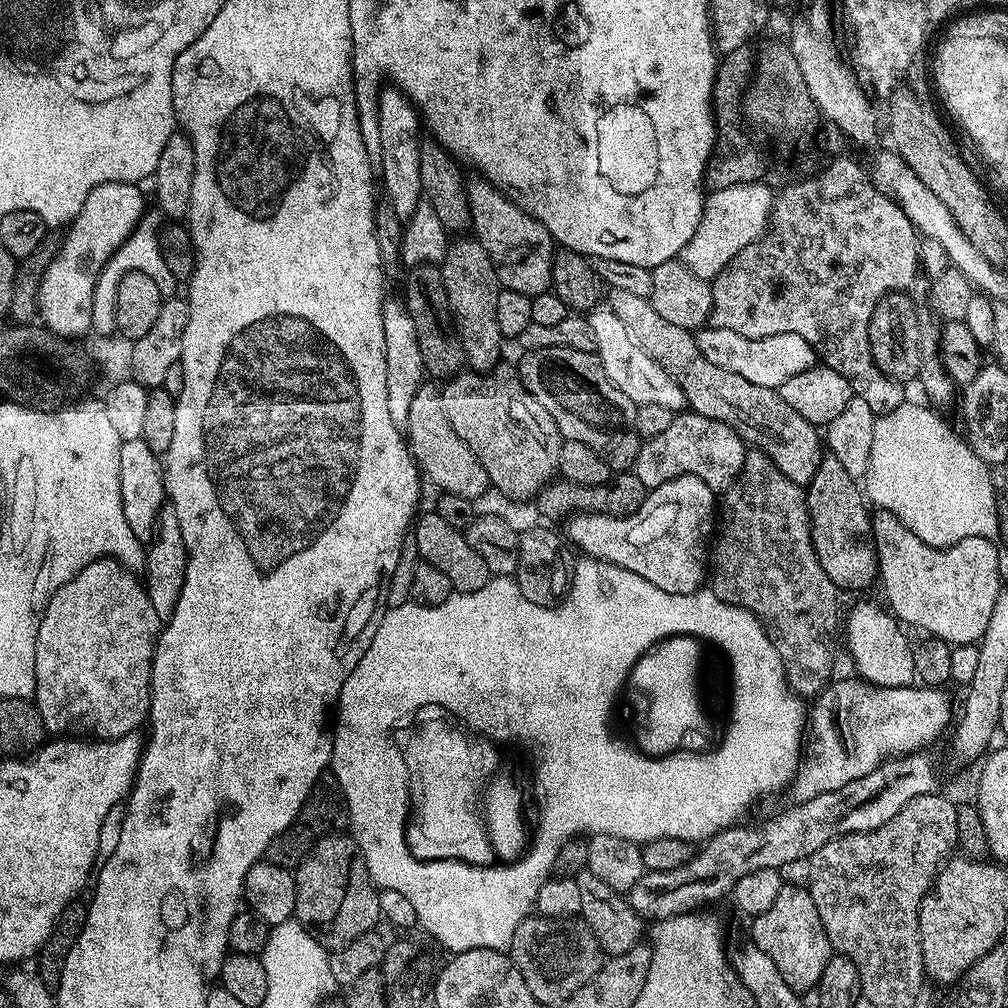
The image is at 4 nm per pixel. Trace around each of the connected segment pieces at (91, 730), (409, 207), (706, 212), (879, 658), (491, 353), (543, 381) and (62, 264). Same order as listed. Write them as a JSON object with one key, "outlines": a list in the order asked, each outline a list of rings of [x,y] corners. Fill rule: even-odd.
{"outlines":[[[[105,558],[103,560],[95,560],[90,562],[90,566],[86,566],[84,569],[78,573],[74,578],[70,578],[70,582],[66,582],[62,587],[60,587],[51,598],[48,599],[48,605],[44,611],[44,617],[42,622],[38,626],[38,638],[36,639],[36,645],[34,646],[34,674],[36,675],[36,691],[34,693],[34,703],[36,709],[42,714],[42,722],[44,723],[45,733],[51,734],[56,738],[91,738],[94,740],[117,740],[122,738],[126,734],[131,732],[136,732],[139,729],[139,724],[143,725],[148,718],[148,707],[152,701],[152,655],[156,649],[156,637],[160,635],[162,631],[162,621],[158,618],[158,614],[154,614],[154,606],[150,606],[150,598],[147,592],[144,590],[144,585],[142,583],[141,577],[137,575],[135,571],[131,568],[125,568],[123,564],[114,558]]],[[[386,86],[378,95],[378,138],[380,163],[378,172],[382,174],[384,188],[392,202],[393,212],[402,220],[412,216],[422,196],[420,184],[420,116],[415,105],[399,88]]],[[[757,182],[754,184],[735,184],[729,188],[718,188],[709,191],[704,197],[704,209],[702,210],[698,226],[694,234],[686,242],[680,251],[679,259],[688,266],[689,264],[728,264],[737,256],[743,248],[756,243],[764,235],[769,219],[772,215],[774,203],[773,189],[767,188],[767,183]]],[[[868,600],[854,605],[849,612],[847,609],[842,632],[844,628],[844,636],[848,639],[848,652],[852,655],[853,666],[856,667],[855,675],[864,683],[878,688],[907,688],[916,680],[913,645],[908,644],[899,627],[901,625],[887,607],[879,608]]],[[[461,235],[449,243],[439,269],[448,295],[448,311],[454,325],[454,335],[462,346],[467,367],[483,373],[495,368],[501,359],[502,337],[496,321],[496,299],[502,285],[486,250],[471,235]]],[[[556,348],[556,354],[552,354],[552,356],[554,356],[554,362],[532,362],[534,372],[528,376],[528,380],[523,386],[530,386],[529,394],[538,398],[538,402],[552,404],[552,402],[558,402],[562,396],[566,396],[562,390],[568,384],[574,386],[574,388],[580,384],[580,390],[588,392],[588,396],[590,396],[590,386],[602,384],[602,390],[594,392],[592,400],[586,400],[580,406],[580,420],[584,422],[580,426],[580,442],[586,442],[586,446],[606,448],[606,452],[601,454],[600,457],[608,463],[609,469],[631,469],[635,465],[636,455],[640,453],[642,443],[642,438],[634,426],[638,405],[630,402],[630,398],[626,398],[626,394],[622,394],[622,390],[618,390],[618,386],[614,386],[614,382],[610,382],[606,370],[600,364],[599,356],[592,352],[583,352],[577,348]],[[596,400],[602,402],[602,404],[596,404]],[[598,406],[600,406],[600,410],[610,410],[610,412],[606,412],[604,418],[598,418],[596,414],[586,416],[586,412],[600,412]],[[586,422],[588,422],[588,426],[586,426]],[[628,426],[630,426],[630,430],[624,430]]],[[[102,182],[102,186],[94,186],[86,202],[82,202],[80,213],[67,225],[68,233],[63,233],[60,249],[44,271],[36,295],[39,319],[55,336],[80,338],[91,329],[92,294],[100,271],[145,215],[140,188],[139,183],[126,182]]]]}

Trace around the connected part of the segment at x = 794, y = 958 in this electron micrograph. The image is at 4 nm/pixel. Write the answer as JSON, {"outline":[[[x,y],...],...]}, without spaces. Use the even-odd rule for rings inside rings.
{"outline":[[[785,882],[782,890],[778,890],[778,898],[774,898],[774,906],[751,917],[750,924],[751,943],[756,944],[758,950],[762,950],[762,954],[774,962],[774,966],[778,966],[778,974],[782,974],[786,986],[801,994],[811,993],[822,978],[822,970],[826,970],[826,962],[834,955],[834,949],[807,887],[800,885],[799,888],[792,882]]]}

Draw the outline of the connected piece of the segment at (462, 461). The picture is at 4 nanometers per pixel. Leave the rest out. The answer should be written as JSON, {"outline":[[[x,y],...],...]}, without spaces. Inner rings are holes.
{"outline":[[[432,382],[422,383],[414,394],[406,425],[406,443],[427,483],[429,480],[430,483],[437,484],[441,493],[452,493],[475,501],[476,496],[489,491],[488,475],[470,446],[466,446],[466,442],[462,442],[462,438],[454,434],[450,418],[446,418],[446,410],[442,410],[440,388],[429,383]]]}

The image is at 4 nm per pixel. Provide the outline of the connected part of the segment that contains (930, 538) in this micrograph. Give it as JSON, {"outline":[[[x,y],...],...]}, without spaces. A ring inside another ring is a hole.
{"outline":[[[903,402],[893,412],[877,419],[874,446],[870,450],[870,466],[866,477],[869,490],[877,492],[871,503],[880,504],[876,506],[888,510],[894,506],[894,498],[904,498],[904,510],[910,510],[916,515],[916,536],[935,548],[949,548],[952,544],[975,536],[995,537],[1002,516],[1001,513],[996,513],[996,488],[992,485],[991,474],[988,473],[991,472],[989,465],[973,454],[959,435],[954,436],[932,413],[935,411],[931,407],[923,407]]]}

